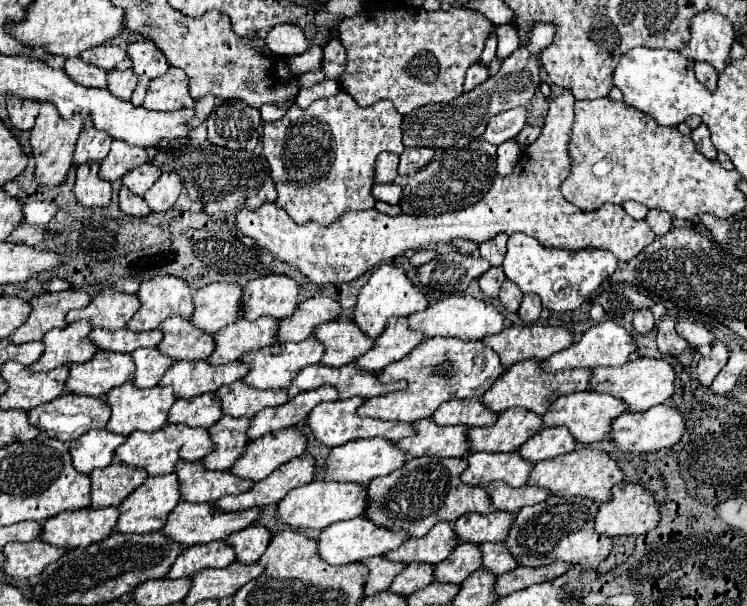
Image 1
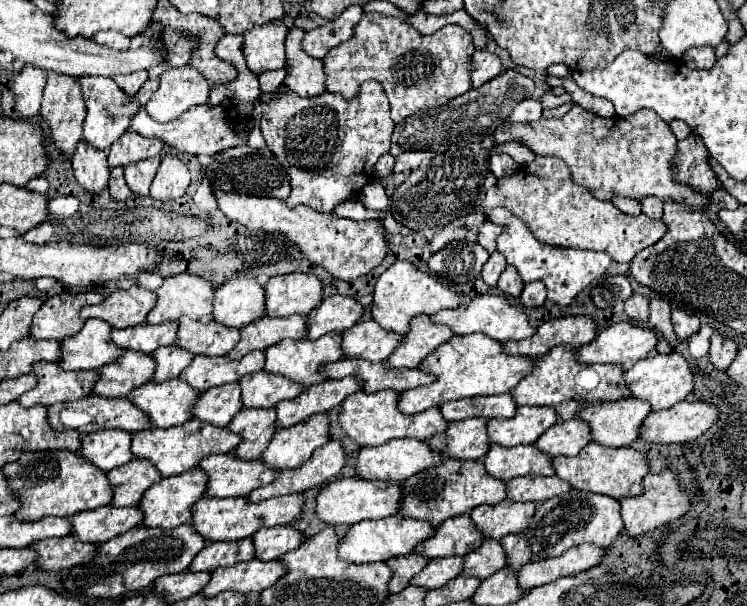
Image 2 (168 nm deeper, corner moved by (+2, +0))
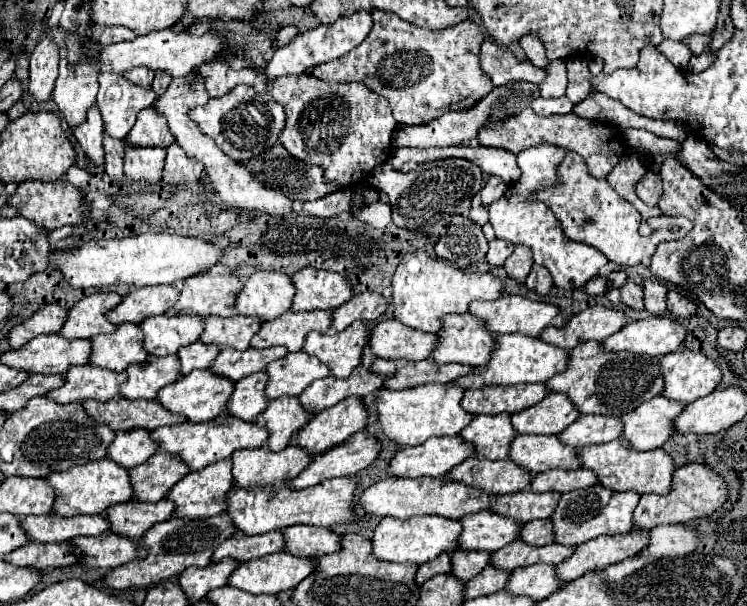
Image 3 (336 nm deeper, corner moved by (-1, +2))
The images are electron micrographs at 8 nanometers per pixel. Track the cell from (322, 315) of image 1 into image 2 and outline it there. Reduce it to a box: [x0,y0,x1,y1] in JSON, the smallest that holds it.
[307,295,363,339]

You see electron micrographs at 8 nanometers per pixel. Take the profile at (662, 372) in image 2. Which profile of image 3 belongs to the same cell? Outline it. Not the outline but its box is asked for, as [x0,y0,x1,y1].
[660,351,722,403]

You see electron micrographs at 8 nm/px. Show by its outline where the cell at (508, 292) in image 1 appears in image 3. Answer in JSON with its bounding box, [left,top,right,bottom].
[504,245,534,283]

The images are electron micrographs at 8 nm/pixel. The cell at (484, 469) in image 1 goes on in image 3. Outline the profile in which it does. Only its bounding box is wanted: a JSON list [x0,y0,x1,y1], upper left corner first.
[510,435,582,473]

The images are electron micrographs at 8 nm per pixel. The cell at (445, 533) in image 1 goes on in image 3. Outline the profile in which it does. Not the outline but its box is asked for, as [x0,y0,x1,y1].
[460,511,522,553]

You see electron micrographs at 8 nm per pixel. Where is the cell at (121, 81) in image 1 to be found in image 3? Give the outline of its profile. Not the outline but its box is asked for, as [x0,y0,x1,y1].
[124,65,154,87]

